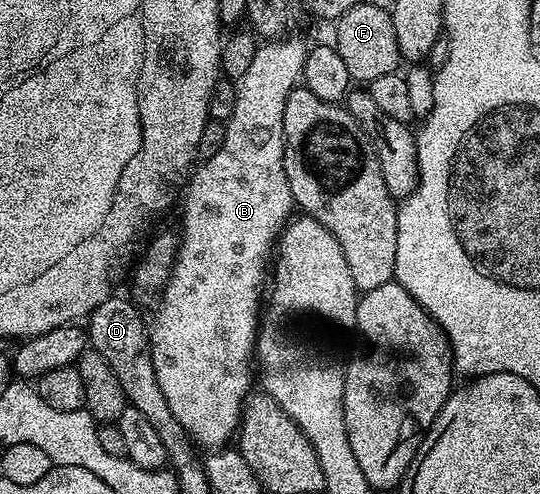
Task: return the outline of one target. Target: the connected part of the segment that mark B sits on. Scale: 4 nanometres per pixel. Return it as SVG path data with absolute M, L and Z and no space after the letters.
M291 36L264 41L258 47L256 55L253 56L253 61L250 63L250 67L246 69L243 78L238 80L239 103L236 104L235 111L232 112L231 119L227 122L227 131L221 134L221 140L227 144L227 150L223 150L223 154L227 154L227 182L223 182L223 174L219 174L219 178L211 178L211 214L187 214L187 235L181 238L179 253L175 256L175 266L171 270L171 279L167 281L166 287L158 299L160 310L156 312L155 319L149 322L153 370L156 373L161 392L164 393L165 401L169 404L173 416L177 418L177 423L183 426L187 435L190 435L199 446L201 444L207 446L206 448L226 447L230 443L227 441L230 438L232 441L236 437L239 429L239 419L243 417L243 408L247 396L253 390L251 378L253 382L255 339L259 333L261 299L264 297L265 283L269 278L269 263L276 253L279 235L283 233L287 223L293 217L293 207L295 206L289 188L289 180L285 176L285 160L283 159L285 100L289 100L292 90L296 89L297 83L300 81L308 51L308 44L306 45L299 38L291 38Z

